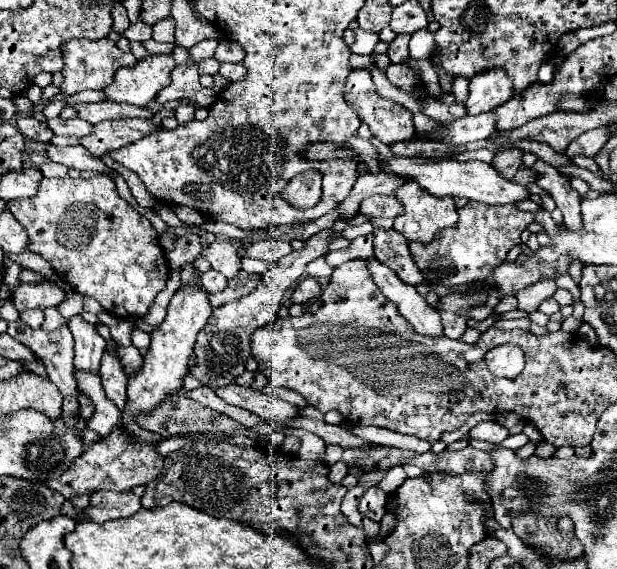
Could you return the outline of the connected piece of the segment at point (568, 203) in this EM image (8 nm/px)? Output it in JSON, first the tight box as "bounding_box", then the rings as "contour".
{"bounding_box":[529,159,581,229],"contour":[[[537,159],[533,167],[529,167],[535,177],[537,177],[537,185],[553,197],[553,201],[557,203],[557,207],[563,213],[563,221],[567,223],[569,229],[579,229],[581,225],[581,215],[579,215],[579,203],[581,197],[579,193],[569,185],[569,177],[561,175],[555,167],[551,167],[549,163]]]}

